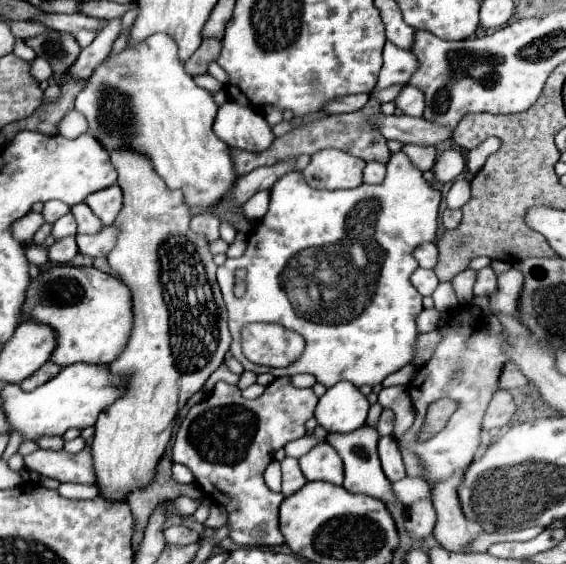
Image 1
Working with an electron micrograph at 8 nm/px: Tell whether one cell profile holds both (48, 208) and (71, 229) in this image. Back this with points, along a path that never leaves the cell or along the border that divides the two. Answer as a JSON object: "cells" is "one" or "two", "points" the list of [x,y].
{"cells":"two","points":[[52,226],[55,224],[55,221],[58,221],[61,217],[63,217],[63,215],[66,215],[70,212]]}

